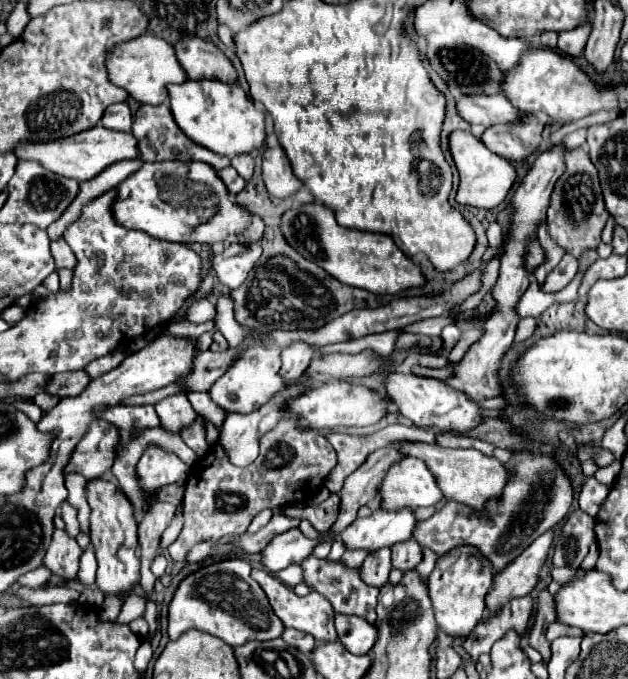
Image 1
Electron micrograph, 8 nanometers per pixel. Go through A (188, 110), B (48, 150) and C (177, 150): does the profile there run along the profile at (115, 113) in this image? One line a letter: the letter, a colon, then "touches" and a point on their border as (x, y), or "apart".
A: apart
B: touches (112, 129)
C: touches (132, 123)

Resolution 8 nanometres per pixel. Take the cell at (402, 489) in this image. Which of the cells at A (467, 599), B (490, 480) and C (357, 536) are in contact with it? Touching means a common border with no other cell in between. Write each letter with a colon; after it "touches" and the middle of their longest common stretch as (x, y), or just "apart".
A: apart
B: touches (428, 470)
C: touches (395, 509)

